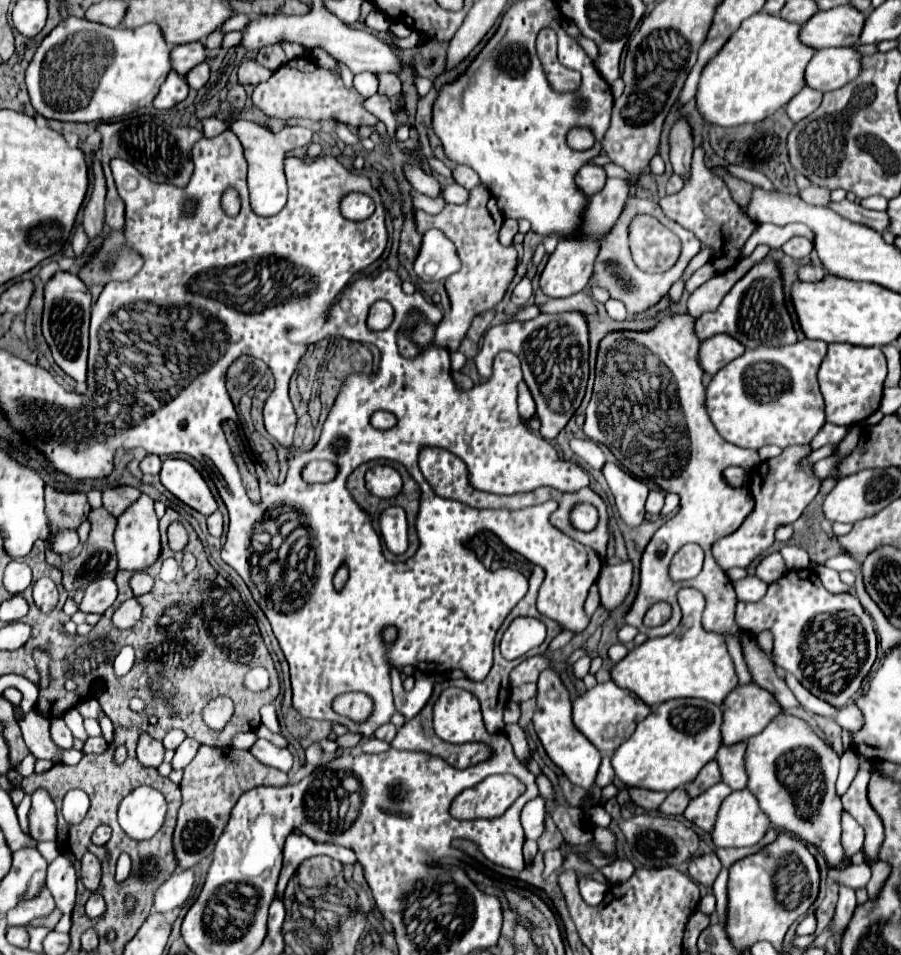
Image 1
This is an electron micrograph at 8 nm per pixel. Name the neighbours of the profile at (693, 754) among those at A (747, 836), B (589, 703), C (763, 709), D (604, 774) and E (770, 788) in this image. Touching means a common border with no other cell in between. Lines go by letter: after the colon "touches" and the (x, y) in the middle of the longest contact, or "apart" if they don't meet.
A: apart
B: touches (633, 732)
C: touches (721, 724)
D: touches (611, 766)
E: apart

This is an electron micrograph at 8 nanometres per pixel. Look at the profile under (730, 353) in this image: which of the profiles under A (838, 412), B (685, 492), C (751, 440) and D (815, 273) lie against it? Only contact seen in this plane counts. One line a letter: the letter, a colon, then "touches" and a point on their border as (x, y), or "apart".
A: apart
B: touches (697, 360)
C: touches (728, 363)
D: apart

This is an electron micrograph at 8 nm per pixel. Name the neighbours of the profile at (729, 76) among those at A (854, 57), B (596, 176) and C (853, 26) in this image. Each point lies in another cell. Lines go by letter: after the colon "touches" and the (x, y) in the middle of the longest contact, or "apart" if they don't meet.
A: touches (806, 67)
B: apart
C: touches (802, 41)

